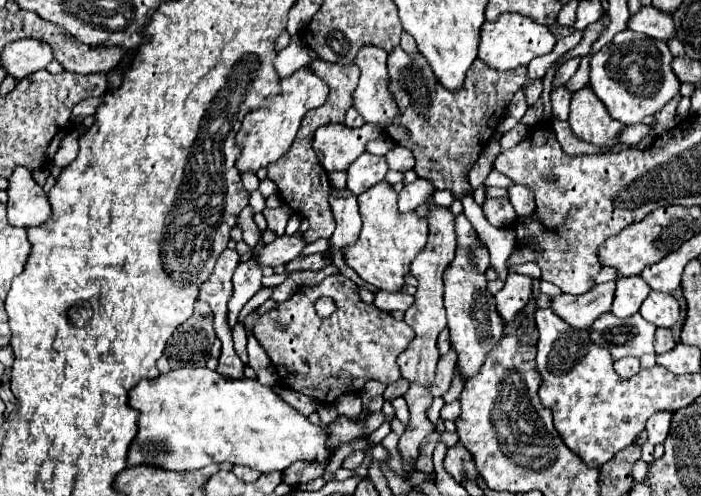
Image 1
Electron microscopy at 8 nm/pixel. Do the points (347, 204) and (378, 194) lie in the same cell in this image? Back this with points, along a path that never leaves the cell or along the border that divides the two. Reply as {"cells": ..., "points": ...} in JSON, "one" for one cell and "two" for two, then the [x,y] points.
{"cells":"two","points":[[342,252],[345,247],[358,241],[358,236],[362,229],[362,219],[357,201],[358,196]]}

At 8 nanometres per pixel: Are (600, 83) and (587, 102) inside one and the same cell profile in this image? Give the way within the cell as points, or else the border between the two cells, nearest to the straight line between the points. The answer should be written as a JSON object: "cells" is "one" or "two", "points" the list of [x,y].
{"cells":"two","points":[[588,86],[603,102],[609,115],[624,126]]}

